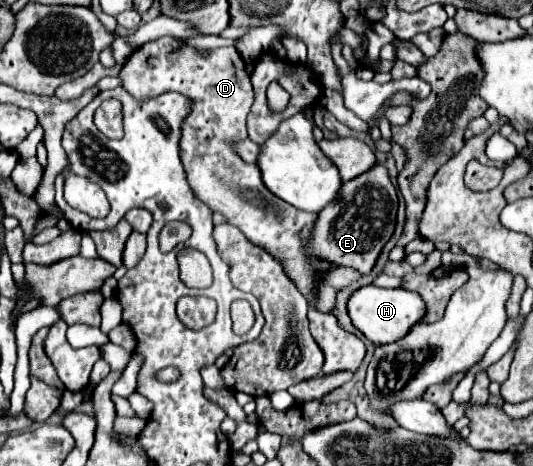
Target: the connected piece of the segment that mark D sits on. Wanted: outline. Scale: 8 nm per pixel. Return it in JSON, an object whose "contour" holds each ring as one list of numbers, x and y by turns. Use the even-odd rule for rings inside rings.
{"contour":[[164,36,160,40,148,42,144,46,140,46,136,52,132,52,132,56,128,58,128,62,124,64,120,78,124,80,124,88,136,96,136,98,154,98,158,94,164,92,178,92,184,94,186,98,192,100,190,112,182,122,182,146,180,146,180,160,184,164,186,170,186,178,188,184,192,188,192,192,196,194,196,198,200,198,212,212,218,212,226,218,228,224,240,228,240,232,254,244,266,248,272,256,280,258,286,264,288,274,292,276,292,280,298,284,300,292,312,300,312,290,318,284,318,274,326,268,334,268,328,262,322,260,312,260,304,254,304,242,306,236,310,234,310,228,316,220,316,214,310,212,302,212,296,210,294,206,286,204,284,200,276,198,262,182,260,178,260,170,256,164,246,164,242,162,240,156,236,156,236,152,232,150,232,142,248,138,246,132,246,116,250,112,250,106,254,102,254,90,250,84,250,74,246,72,244,60,240,58,240,54,234,50,234,46,228,48,216,48,214,54,210,54,208,58,200,58,196,54,196,48,172,38,172,36]]}

